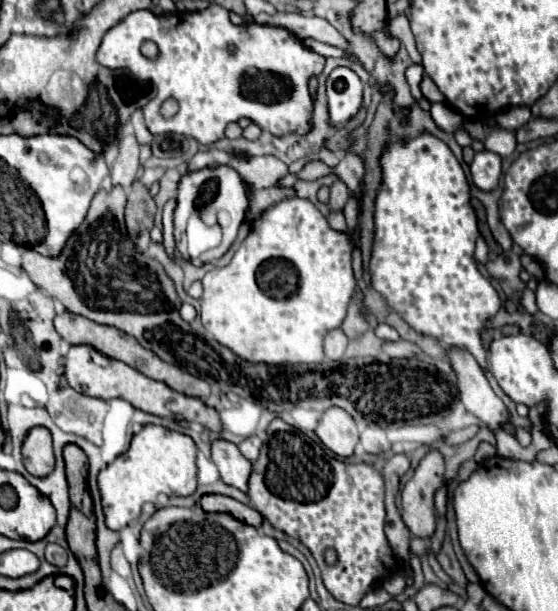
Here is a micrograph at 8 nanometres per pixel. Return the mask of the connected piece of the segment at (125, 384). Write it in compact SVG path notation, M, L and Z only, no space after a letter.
M71 346L69 354L65 356L65 378L67 378L71 388L75 388L79 394L85 394L91 398L101 398L101 400L123 398L123 400L131 402L135 408L149 412L149 414L155 414L155 416L163 416L163 418L171 418L171 420L199 422L213 432L221 432L221 428L223 428L217 410L205 406L201 400L187 398L185 394L179 394L179 392L171 390L169 386L165 386L163 382L157 382L157 380L143 376L141 372L137 372L135 368L131 368L119 360L109 358L107 366L97 366L93 362L87 346Z

